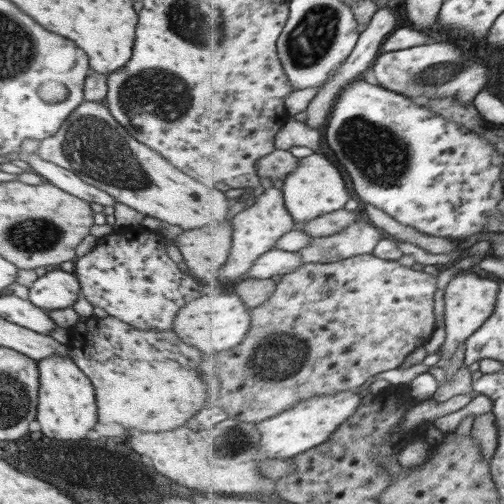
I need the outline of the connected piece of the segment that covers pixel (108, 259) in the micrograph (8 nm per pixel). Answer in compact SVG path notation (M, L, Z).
M140 224L113 228L113 232L98 238L95 246L88 253L76 257L73 261L72 272L78 280L80 291L85 300L133 328L154 331L172 330L175 312L187 300L199 298L201 288L195 290L197 280L193 280L182 266L175 266L175 262L167 257L165 244L167 244L166 240L159 232L150 231Z

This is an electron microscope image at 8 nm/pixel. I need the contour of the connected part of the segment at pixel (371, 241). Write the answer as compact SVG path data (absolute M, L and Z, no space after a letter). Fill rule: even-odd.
M357 219L337 234L312 237L309 245L299 250L298 254L305 265L345 260L373 253L383 236L386 237L383 230L379 230L370 221Z

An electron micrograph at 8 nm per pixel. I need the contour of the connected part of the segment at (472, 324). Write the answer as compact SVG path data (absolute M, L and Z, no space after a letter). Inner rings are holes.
M465 270L454 274L443 289L443 319L445 337L440 346L440 357L453 358L459 344L463 344L494 313L498 303L500 283L494 277L481 277L475 272Z

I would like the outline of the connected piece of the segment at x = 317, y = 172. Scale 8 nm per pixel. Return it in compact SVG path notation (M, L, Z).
M313 154L299 159L299 166L284 178L282 189L287 208L297 223L306 223L318 219L319 216L343 209L352 198L341 170L323 154Z

